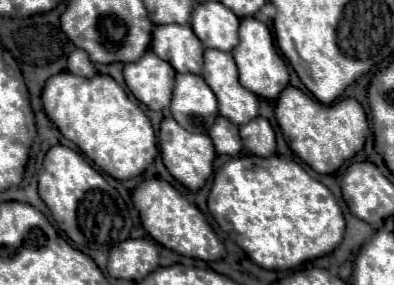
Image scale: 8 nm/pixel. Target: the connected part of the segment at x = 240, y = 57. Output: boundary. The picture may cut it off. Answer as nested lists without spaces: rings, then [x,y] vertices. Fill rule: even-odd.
[[[255,17],[241,19],[239,43],[237,43],[237,47],[231,53],[233,53],[233,59],[235,59],[237,67],[239,67],[239,81],[241,81],[241,85],[245,89],[253,91],[257,97],[273,101],[273,99],[279,97],[283,87],[287,87],[287,83],[289,83],[287,65],[285,65],[283,57],[279,55],[275,43],[273,43],[273,35],[271,35],[269,27],[263,21],[255,19]]]

